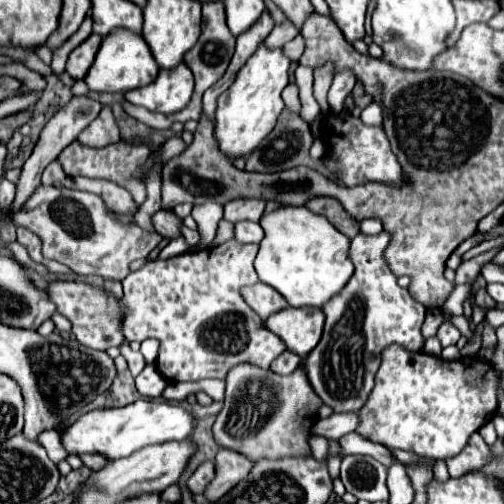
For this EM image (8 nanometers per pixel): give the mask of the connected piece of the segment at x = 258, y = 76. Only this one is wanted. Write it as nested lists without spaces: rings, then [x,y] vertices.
[[[262,42],[242,66],[228,92],[218,98],[214,136],[220,142],[220,150],[224,150],[228,158],[234,160],[238,156],[248,156],[274,128],[278,114],[284,110],[280,94],[288,86],[288,66],[290,58],[284,56],[282,48],[268,48]]]

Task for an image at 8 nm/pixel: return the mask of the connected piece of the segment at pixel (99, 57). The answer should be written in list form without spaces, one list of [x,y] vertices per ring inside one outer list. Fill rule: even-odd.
[[[118,30],[112,34],[112,38],[104,38],[102,46],[96,54],[94,64],[90,66],[84,82],[92,92],[130,92],[142,86],[148,86],[158,76],[160,66],[156,66],[156,60],[152,58],[152,52],[148,50],[148,44],[142,40],[140,34],[128,34],[128,30]]]

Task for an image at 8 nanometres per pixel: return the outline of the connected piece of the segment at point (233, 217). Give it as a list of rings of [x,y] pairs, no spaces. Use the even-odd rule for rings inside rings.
[[[228,202],[224,206],[224,220],[234,224],[240,220],[258,222],[262,212],[264,212],[264,202]]]

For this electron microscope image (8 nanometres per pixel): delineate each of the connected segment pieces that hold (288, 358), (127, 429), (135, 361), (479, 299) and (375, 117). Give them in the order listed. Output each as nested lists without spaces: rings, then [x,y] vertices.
[[[288,350],[284,352],[284,354],[280,354],[280,358],[276,358],[276,362],[270,366],[270,370],[272,372],[276,372],[276,374],[292,374],[294,370],[296,370],[296,366],[300,366],[302,364],[302,358],[300,356],[294,356],[294,354],[290,354]]]
[[[136,400],[134,404],[128,404],[124,408],[86,412],[76,424],[72,424],[62,432],[62,444],[68,450],[68,454],[98,452],[108,460],[118,460],[152,444],[188,440],[192,438],[194,428],[196,428],[196,416],[178,404]]]
[[[124,342],[124,344],[120,346],[120,354],[126,358],[128,368],[130,368],[130,372],[132,372],[134,376],[138,376],[138,374],[142,372],[142,368],[146,366],[146,362],[144,362],[142,354],[140,354],[140,352],[134,352],[134,350],[130,348],[130,344],[128,344],[128,342]]]
[[[478,288],[478,290],[474,292],[474,302],[476,302],[478,306],[488,308],[488,310],[490,310],[490,308],[494,308],[494,304],[496,304],[496,302],[490,298],[490,294],[486,292],[486,288]]]
[[[376,102],[368,104],[368,106],[362,110],[360,118],[362,118],[362,122],[366,122],[366,124],[382,124],[382,106],[376,104]]]

